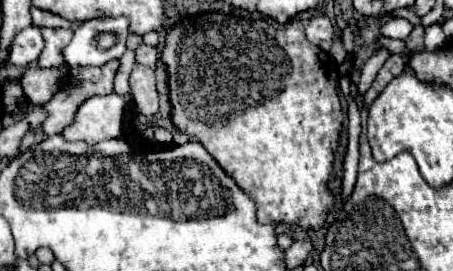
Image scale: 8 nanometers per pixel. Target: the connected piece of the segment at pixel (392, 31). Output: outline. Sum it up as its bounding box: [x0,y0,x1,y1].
[380,17,414,40]

